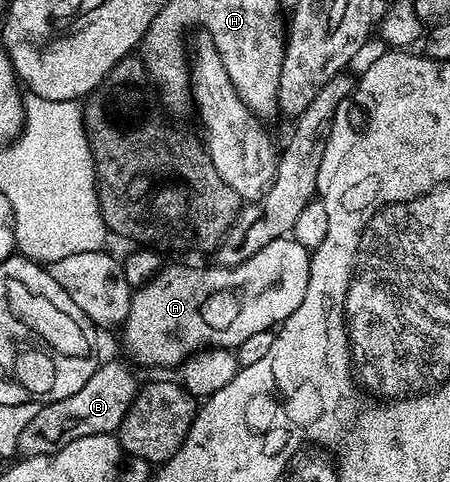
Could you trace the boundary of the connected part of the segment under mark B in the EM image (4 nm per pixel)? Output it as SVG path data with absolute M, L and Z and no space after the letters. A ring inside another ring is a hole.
M101 363L97 367L96 373L90 378L90 382L86 382L86 386L82 386L82 390L78 390L78 394L70 394L70 398L53 400L40 407L38 415L26 425L26 430L22 430L22 436L18 438L19 455L21 457L53 456L55 452L62 450L62 446L66 446L83 436L102 436L115 433L139 389L139 382L136 382L135 376L122 363Z

